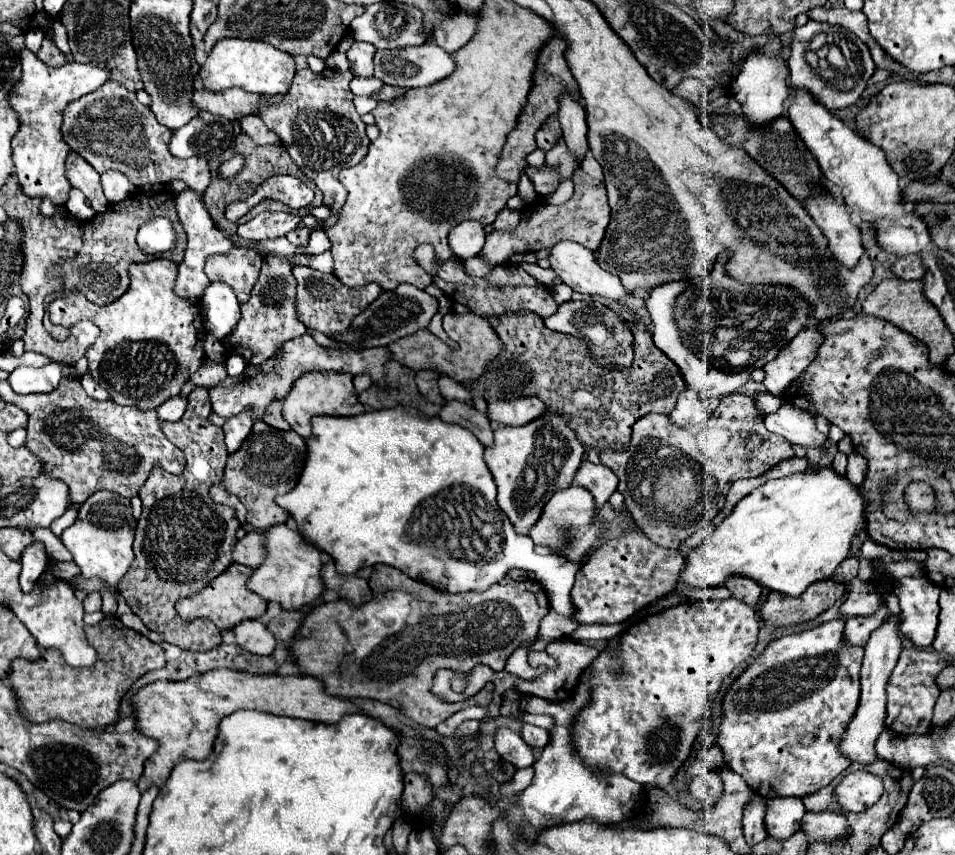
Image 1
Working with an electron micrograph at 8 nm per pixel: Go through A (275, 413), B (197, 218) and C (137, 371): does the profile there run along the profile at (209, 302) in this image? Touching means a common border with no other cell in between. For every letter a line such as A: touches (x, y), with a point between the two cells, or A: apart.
A: apart
B: touches (203, 292)
C: touches (200, 310)

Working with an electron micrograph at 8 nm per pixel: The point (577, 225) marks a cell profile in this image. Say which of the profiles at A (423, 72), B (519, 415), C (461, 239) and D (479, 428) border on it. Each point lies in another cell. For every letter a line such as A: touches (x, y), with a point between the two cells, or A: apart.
A: apart
B: apart
C: touches (483, 245)
D: apart

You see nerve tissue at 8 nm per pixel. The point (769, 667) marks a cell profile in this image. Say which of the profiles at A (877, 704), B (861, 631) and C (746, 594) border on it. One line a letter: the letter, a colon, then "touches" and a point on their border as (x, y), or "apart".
A: touches (856, 710)
B: touches (844, 638)
C: apart

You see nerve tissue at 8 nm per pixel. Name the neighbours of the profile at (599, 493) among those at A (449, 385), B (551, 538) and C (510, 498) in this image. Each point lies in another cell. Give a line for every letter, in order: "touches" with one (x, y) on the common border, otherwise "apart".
A: apart
B: touches (590, 493)
C: touches (577, 469)

